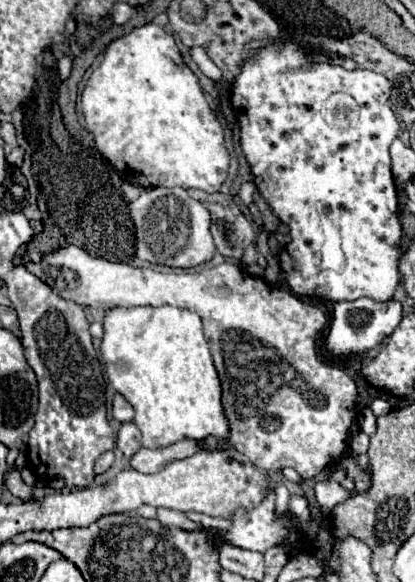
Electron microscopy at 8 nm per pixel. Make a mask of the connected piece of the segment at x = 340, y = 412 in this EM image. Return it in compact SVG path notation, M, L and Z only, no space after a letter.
M67 246L67 248L61 248L57 252L51 252L47 256L43 256L43 260L39 264L33 264L33 262L23 262L21 258L17 258L17 264L23 264L29 272L33 272L35 276L39 276L47 286L51 286L51 290L63 298L69 298L81 306L91 306L91 308L99 308L99 310L109 310L109 308L133 308L133 306L163 306L163 304L169 304L169 306L179 306L179 308L189 308L191 312L197 312L203 320L203 326L205 326L205 336L209 340L209 348L211 348L211 356L213 356L213 362L215 362L215 368L219 372L219 380L221 380L221 386L223 386L223 408L225 408L225 416L229 418L231 422L231 436L229 436L229 442L235 450L239 450L241 454L245 454L257 468L269 472L269 470L281 470L281 468L295 468L299 472L301 478L315 478L317 474L321 474L325 468L331 468L333 464L337 464L341 460L341 456L347 452L347 434L349 434L349 428L357 416L357 386L355 386L355 380L351 380L345 372L345 368L341 364L333 364L333 362L327 362L327 360L321 360L321 354L319 354L319 334L325 330L328 326L329 317L327 321L326 312L313 303L303 300L291 292L285 292L285 290L279 290L279 288L273 288L271 284L267 284L263 278L255 278L255 276L249 276L237 262L229 262L225 260L223 264L219 266L213 266L213 268L205 268L201 272L173 272L173 274L163 274L163 272L155 272L151 268L137 268L137 266L129 266L129 264L123 264L123 262L109 262L109 260L103 260L103 258L95 258L95 256L89 256L83 248L77 248L77 246Z

